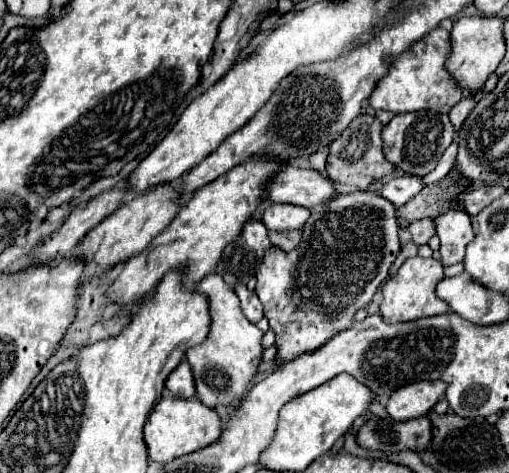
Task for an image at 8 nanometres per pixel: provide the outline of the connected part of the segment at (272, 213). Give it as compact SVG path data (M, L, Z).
M271 204L269 208L265 208L265 212L261 216L261 222L269 230L297 230L307 222L309 214L311 212L303 206Z

